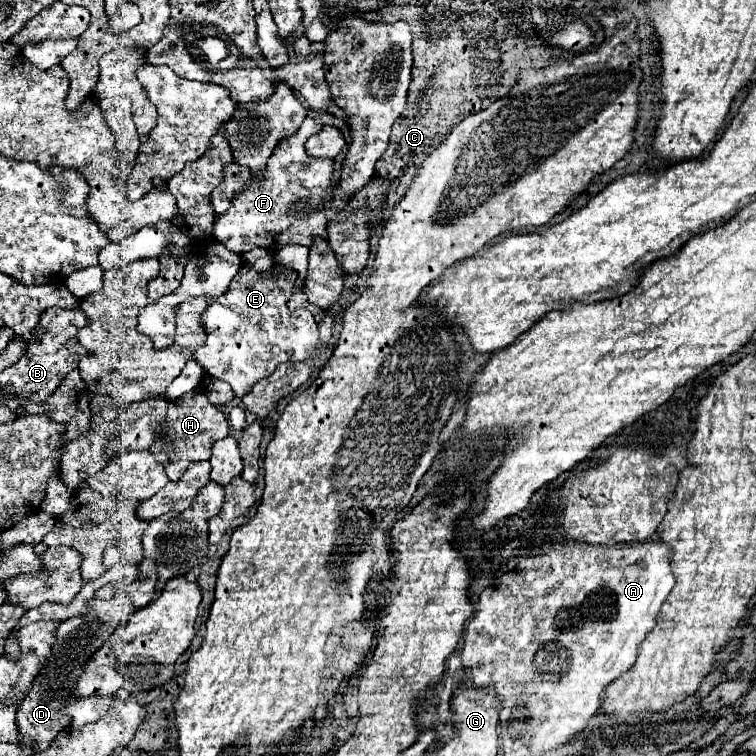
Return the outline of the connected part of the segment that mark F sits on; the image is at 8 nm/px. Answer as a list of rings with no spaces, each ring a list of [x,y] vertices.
[[[308,116],[296,134],[288,136],[274,148],[266,170],[252,176],[242,192],[230,200],[230,208],[214,222],[214,236],[218,242],[236,254],[244,254],[254,246],[276,252],[290,242],[310,246],[316,236],[328,238],[326,212],[322,206],[324,196],[332,188],[334,160],[312,158],[304,148],[306,140],[320,130],[322,122]]]

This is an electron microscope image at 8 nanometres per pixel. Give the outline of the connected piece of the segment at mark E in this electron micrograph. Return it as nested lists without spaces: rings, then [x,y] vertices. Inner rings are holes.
[[[242,266],[238,276],[234,276],[234,280],[230,282],[230,288],[222,296],[214,296],[208,300],[208,308],[202,314],[206,342],[202,348],[196,350],[196,360],[210,376],[226,380],[238,398],[242,398],[248,392],[248,388],[252,388],[258,380],[268,378],[278,364],[308,360],[320,344],[318,324],[314,316],[306,308],[288,308],[288,298],[292,296],[296,278],[298,272],[286,266],[272,266],[266,272],[256,272],[250,266]]]

